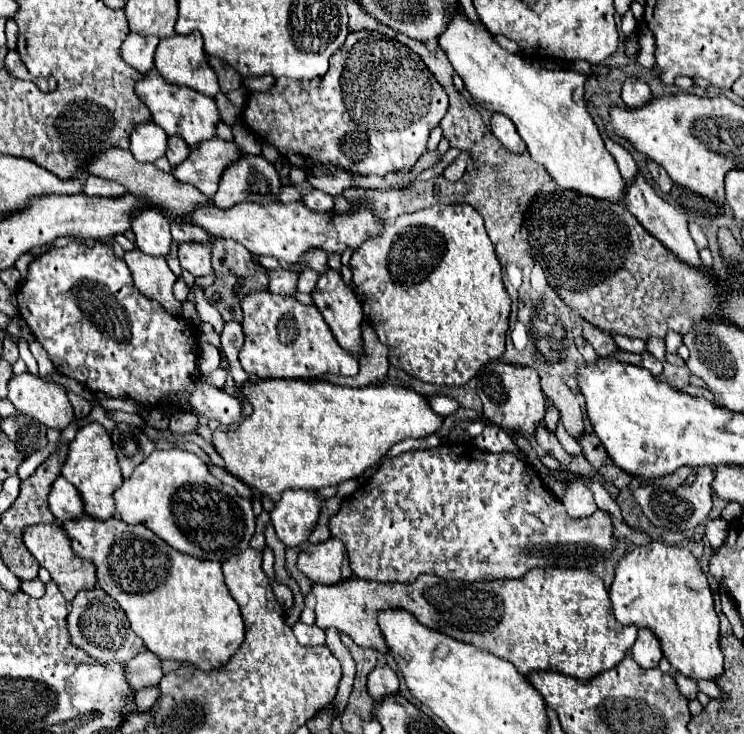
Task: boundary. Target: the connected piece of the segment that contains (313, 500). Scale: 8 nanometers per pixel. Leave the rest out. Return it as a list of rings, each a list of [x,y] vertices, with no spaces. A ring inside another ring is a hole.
[[[284,491],[282,499],[272,509],[272,525],[278,539],[286,547],[298,547],[308,541],[316,529],[322,505],[326,499],[318,497],[316,491]]]

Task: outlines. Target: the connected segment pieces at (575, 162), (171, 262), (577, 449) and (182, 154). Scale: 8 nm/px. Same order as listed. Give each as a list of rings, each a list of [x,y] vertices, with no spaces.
[[[462,13],[452,17],[438,43],[456,73],[464,79],[472,99],[490,111],[510,117],[530,157],[540,163],[562,189],[572,189],[596,199],[622,199],[626,189],[624,179],[586,111],[584,83],[588,75],[570,69],[548,71],[534,59],[528,63],[522,53],[502,49],[484,25],[470,23]]]
[[[172,241],[170,252],[165,256],[167,265],[177,277],[179,277],[182,272],[178,259],[178,245],[179,244],[176,243],[176,241]]]
[[[561,419],[558,422],[555,435],[562,444],[563,448],[566,450],[566,452],[570,453],[571,455],[582,455],[582,448],[574,438],[567,434]]]
[[[170,137],[170,139],[168,139],[166,157],[168,157],[168,161],[170,161],[172,169],[174,169],[174,167],[178,167],[178,165],[188,157],[188,153],[190,153],[190,149],[186,147],[186,143],[184,143],[182,139],[178,139],[178,137]]]

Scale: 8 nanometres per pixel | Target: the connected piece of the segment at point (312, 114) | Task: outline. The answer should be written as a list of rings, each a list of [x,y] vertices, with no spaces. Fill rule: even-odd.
[[[378,29],[378,31],[354,31],[354,33],[350,33],[346,43],[330,57],[330,69],[326,75],[310,79],[310,81],[292,81],[292,79],[280,77],[280,79],[276,79],[276,85],[272,89],[268,89],[266,93],[252,93],[248,103],[246,103],[246,109],[244,109],[244,123],[256,135],[260,135],[268,143],[272,143],[282,153],[282,157],[286,157],[292,165],[298,165],[302,169],[312,167],[312,165],[320,165],[320,163],[332,163],[332,165],[346,169],[350,173],[356,173],[356,175],[380,175],[380,177],[384,177],[392,171],[402,171],[406,167],[412,167],[418,161],[418,157],[428,149],[430,131],[440,125],[440,119],[444,119],[446,111],[448,111],[448,97],[444,95],[444,87],[440,87],[440,83],[436,83],[436,77],[432,75],[432,71],[428,71],[428,67],[420,59],[420,55],[414,53],[402,41],[398,41],[398,37],[392,29],[390,31]]]

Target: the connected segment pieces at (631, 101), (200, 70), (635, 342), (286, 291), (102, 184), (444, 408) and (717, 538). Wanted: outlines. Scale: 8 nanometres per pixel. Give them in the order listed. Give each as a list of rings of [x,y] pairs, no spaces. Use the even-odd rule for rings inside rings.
[[[626,79],[622,85],[622,101],[626,103],[626,107],[638,109],[652,101],[652,91],[642,79]]]
[[[190,33],[186,37],[174,35],[170,39],[162,39],[158,43],[158,47],[156,47],[154,67],[164,77],[166,83],[184,85],[184,87],[196,89],[196,91],[200,91],[204,95],[210,95],[210,97],[214,97],[220,91],[216,73],[208,65],[208,59],[206,59],[206,53],[204,53],[204,41],[202,41],[202,35],[200,33]]]
[[[614,335],[614,341],[622,351],[646,353],[646,343],[642,343],[642,339],[630,339],[630,337],[622,337],[622,335]]]
[[[280,267],[280,269],[274,269],[274,271],[268,271],[268,275],[270,275],[270,291],[272,293],[294,297],[294,293],[296,293],[296,279],[298,279],[296,271]]]
[[[88,175],[86,183],[84,183],[84,195],[92,195],[92,197],[120,197],[126,193],[126,189],[114,181],[106,181],[106,179],[100,179],[96,175]]]
[[[444,395],[428,397],[428,405],[442,417],[446,417],[446,415],[450,415],[450,413],[454,413],[458,409],[458,403],[454,399],[450,399],[450,397],[444,397]]]
[[[722,517],[714,519],[714,521],[710,521],[710,519],[706,521],[706,539],[710,541],[714,551],[718,551],[724,545],[726,535],[728,535],[728,521],[724,521]]]

